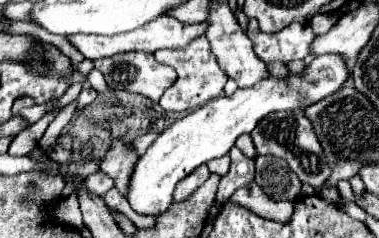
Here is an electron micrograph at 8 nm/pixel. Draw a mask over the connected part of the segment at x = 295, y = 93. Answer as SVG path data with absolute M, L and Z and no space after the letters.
M318 56L306 68L304 74L292 74L286 82L274 76L254 84L246 90L236 90L232 96L220 96L204 104L202 108L186 114L158 134L152 146L138 158L128 182L128 204L132 210L144 216L160 216L172 204L172 192L176 184L194 172L200 164L220 158L230 152L240 134L250 134L252 128L270 112L306 108L334 92L338 92L350 70L340 56Z

